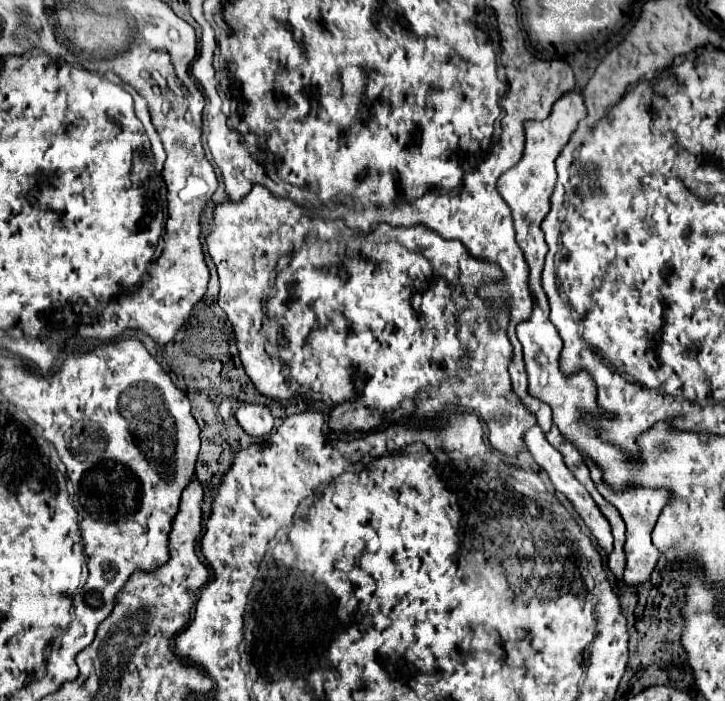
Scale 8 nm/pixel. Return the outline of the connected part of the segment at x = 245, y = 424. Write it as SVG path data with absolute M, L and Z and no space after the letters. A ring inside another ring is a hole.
M243 404L237 410L237 420L241 428L253 438L263 438L273 428L271 410L265 404Z

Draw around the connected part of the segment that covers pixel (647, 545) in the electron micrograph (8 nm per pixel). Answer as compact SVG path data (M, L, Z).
M589 464L589 470L591 470L591 480L595 482L601 496L605 496L607 502L619 510L619 514L623 516L623 520L627 524L627 542L625 542L627 566L625 566L623 580L627 584L641 584L641 582L649 580L649 574L653 572L653 568L659 560L659 550L649 540L651 530L653 530L661 510L665 508L667 502L673 500L673 496L665 488L643 488L643 486L627 486L621 492L613 492L613 488L607 488L607 484L603 484L603 472L599 472L599 468L595 468L595 464Z

